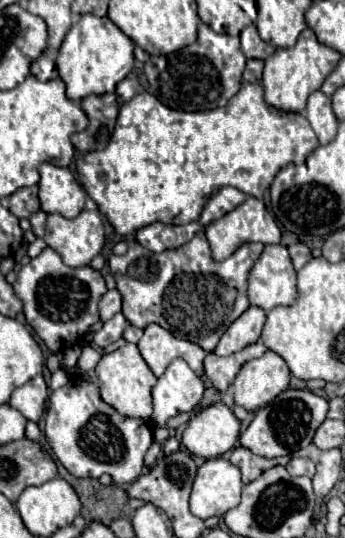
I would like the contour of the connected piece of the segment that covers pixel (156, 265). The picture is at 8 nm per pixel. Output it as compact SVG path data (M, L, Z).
M202 231L182 247L162 253L146 251L132 241L126 255L110 257L110 271L118 281L118 291L124 301L122 313L134 327L144 329L150 323L158 323L174 337L212 351L230 323L250 307L246 297L248 273L262 249L262 243L244 243L226 261L216 263L210 259L210 247Z

